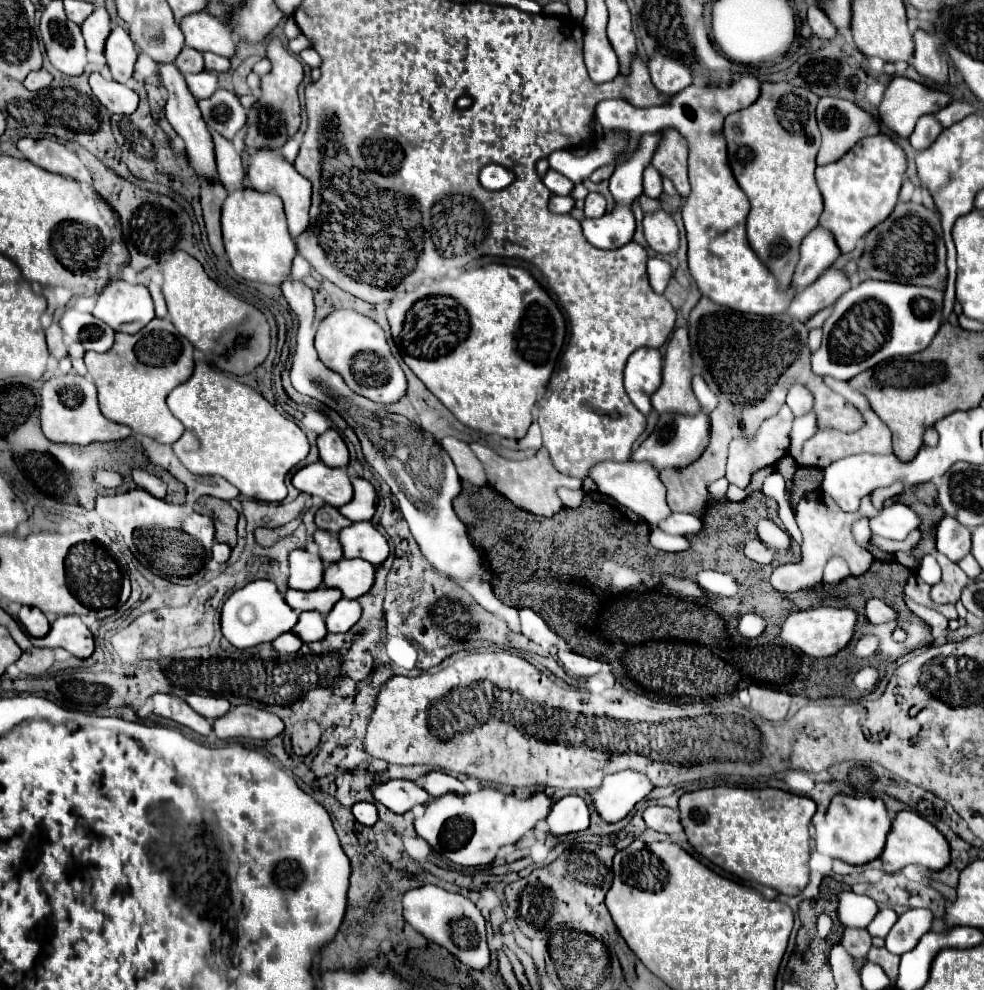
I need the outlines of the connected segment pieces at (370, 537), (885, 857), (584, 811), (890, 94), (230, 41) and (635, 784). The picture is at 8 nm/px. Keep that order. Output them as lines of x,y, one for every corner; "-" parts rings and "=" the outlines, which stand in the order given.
357,522
341,530
339,542
343,546
343,558
363,558
373,566
381,566
381,562
389,556
387,540
375,530
371,522
=
903,810
893,820
893,828
887,836
883,854
877,860
873,860
867,868
881,868
883,872
897,872
909,864
915,864
915,866
925,866
929,870
943,870
945,866
949,866
949,862
951,862
951,848
945,836
931,822
921,818
917,812
=
565,796
551,806
545,820
549,826
549,834
553,836
581,832
589,826
587,802
579,796
=
897,76
889,82
879,104
879,122
897,136
909,138
921,116
935,114
949,102
949,94
=
209,12
191,14
181,22
185,34
185,44
199,52
213,52
225,58
233,58
237,52
239,38
231,26
225,26
219,18
213,18
=
623,770
603,778
601,788
589,792
591,804
603,822
623,820
633,806
653,790
653,784
639,772

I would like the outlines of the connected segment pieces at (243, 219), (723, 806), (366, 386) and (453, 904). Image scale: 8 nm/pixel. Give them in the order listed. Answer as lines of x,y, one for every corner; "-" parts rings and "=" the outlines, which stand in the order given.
253,188
231,192
223,202
221,230
229,264
239,278
279,286
291,272
291,260
297,248
287,232
283,202
277,194
257,192
=
715,786
683,794
679,812
693,848
724,871
737,874
746,884
771,886
785,896
797,896
809,884
809,854
816,849
815,828
825,820
813,817
815,802
811,798
777,788
745,790
=
335,310
331,312
321,324
317,326
315,334
315,350
321,358
321,362
331,368
333,372
341,374
351,386
353,392
381,404
393,404
397,402
405,390
407,390
407,380
393,358
383,330
367,316
357,314
353,310
=
421,886
405,892
403,896
403,916
405,920
427,940
447,948
461,964
469,970
483,970
491,962
491,954
485,940
485,920
477,906
461,894
447,892
439,886

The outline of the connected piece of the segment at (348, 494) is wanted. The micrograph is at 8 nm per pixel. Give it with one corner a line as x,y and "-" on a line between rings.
323,462
301,468
293,476
293,486
299,492
323,498
333,508
341,508
353,500
353,486
347,472
341,468
329,468

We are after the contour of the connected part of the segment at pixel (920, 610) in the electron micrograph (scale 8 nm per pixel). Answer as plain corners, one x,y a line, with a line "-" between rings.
906,596
905,604
907,604
907,608
909,608
913,614
917,614
917,616
919,616
923,622
927,622
931,628
937,628
937,630
945,630
945,628
947,628
947,618
945,618
941,612
937,612
935,608
921,606
921,604
909,600

